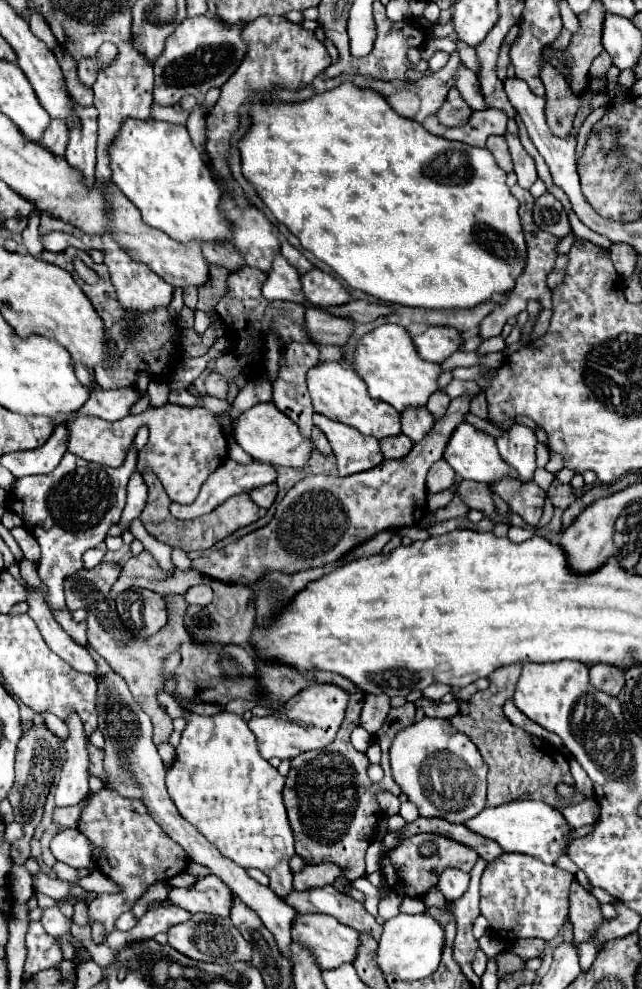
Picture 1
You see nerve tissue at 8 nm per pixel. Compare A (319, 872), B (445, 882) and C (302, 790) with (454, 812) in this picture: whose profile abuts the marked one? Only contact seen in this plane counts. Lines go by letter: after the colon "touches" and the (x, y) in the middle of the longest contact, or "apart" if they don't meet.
A: apart
B: apart
C: touches (390, 759)

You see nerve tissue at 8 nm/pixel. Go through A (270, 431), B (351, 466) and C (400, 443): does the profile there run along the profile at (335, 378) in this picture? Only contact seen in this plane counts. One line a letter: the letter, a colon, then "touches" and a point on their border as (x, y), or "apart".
A: apart
B: touches (348, 426)
C: touches (391, 436)

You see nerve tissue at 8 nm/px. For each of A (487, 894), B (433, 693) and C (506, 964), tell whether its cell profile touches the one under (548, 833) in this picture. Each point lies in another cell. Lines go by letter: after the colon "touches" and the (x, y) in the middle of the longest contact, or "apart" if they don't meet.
A: touches (531, 855)
B: apart
C: apart

